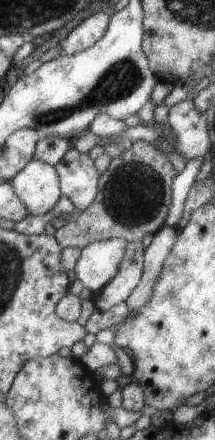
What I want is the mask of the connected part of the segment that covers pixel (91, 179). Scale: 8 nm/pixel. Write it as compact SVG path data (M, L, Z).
M72 146L63 154L60 162L53 167L59 176L61 194L69 198L78 210L86 210L94 202L96 194L98 194L100 176L96 163L89 153L81 153Z

